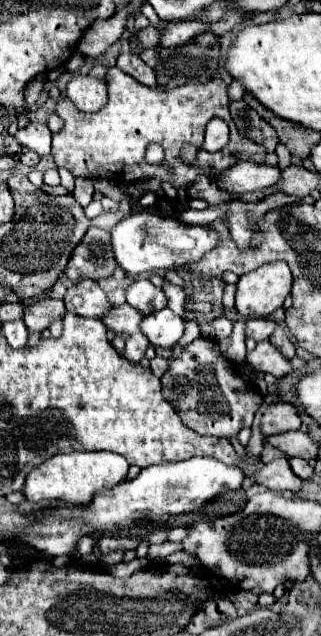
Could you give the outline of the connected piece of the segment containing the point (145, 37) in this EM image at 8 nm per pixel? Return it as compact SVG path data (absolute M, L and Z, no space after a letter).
M148 25L140 35L138 35L138 43L142 45L142 47L156 47L158 45L158 31L152 27L152 25Z

